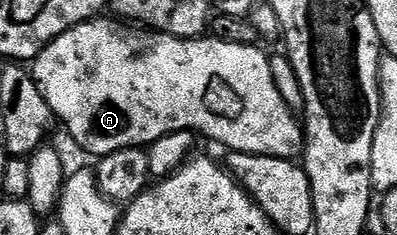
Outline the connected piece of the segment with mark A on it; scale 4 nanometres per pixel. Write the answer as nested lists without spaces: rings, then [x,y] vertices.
[[[96,18],[87,20],[84,24],[79,24],[75,28],[69,29],[65,34],[61,34],[55,41],[46,48],[40,56],[33,61],[33,75],[35,84],[41,90],[47,105],[51,107],[55,114],[56,121],[60,125],[67,127],[67,132],[84,148],[87,152],[92,152],[95,158],[102,158],[113,154],[117,150],[126,148],[143,148],[150,146],[161,138],[165,138],[174,132],[193,132],[200,137],[208,136],[211,140],[216,140],[219,144],[224,144],[224,149],[232,152],[244,152],[245,154],[261,154],[262,156],[272,156],[282,160],[295,160],[302,157],[305,151],[305,128],[296,113],[289,106],[285,106],[285,98],[281,98],[281,93],[273,82],[273,70],[268,53],[262,52],[262,47],[250,44],[241,46],[233,42],[216,40],[214,38],[200,38],[197,40],[182,40],[176,36],[167,36],[163,32],[153,32],[144,30],[139,26],[132,26],[127,22],[120,22],[118,19],[103,20]]]

